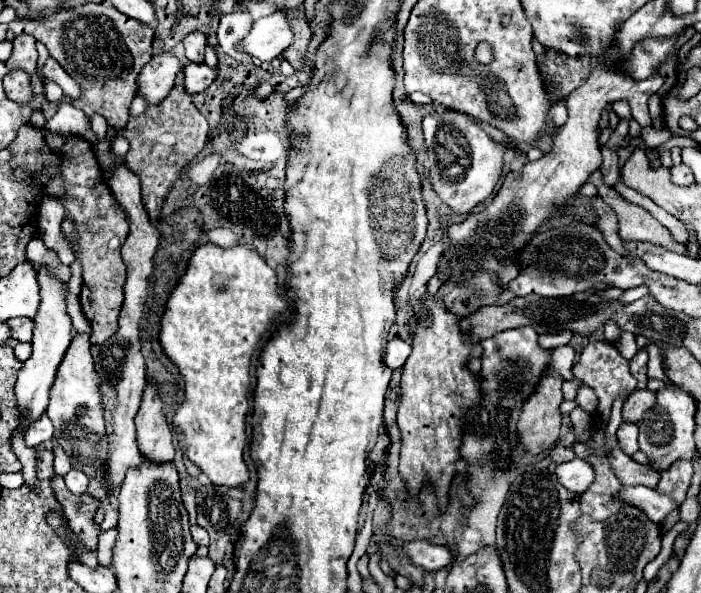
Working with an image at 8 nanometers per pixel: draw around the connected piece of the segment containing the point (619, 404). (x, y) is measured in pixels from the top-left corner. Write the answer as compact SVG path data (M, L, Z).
M618 396L612 405L612 415L610 415L610 421L606 425L606 431L604 431L604 449L606 449L606 455L608 455L608 461L610 461L610 467L612 471L616 473L616 477L620 479L620 483L624 485L646 485L646 487L656 487L658 481L660 481L660 473L652 471L648 465L640 465L636 461L632 461L620 447L618 447L618 441L616 441L616 429L620 427L622 423L622 411L623 403L625 401L624 396Z

